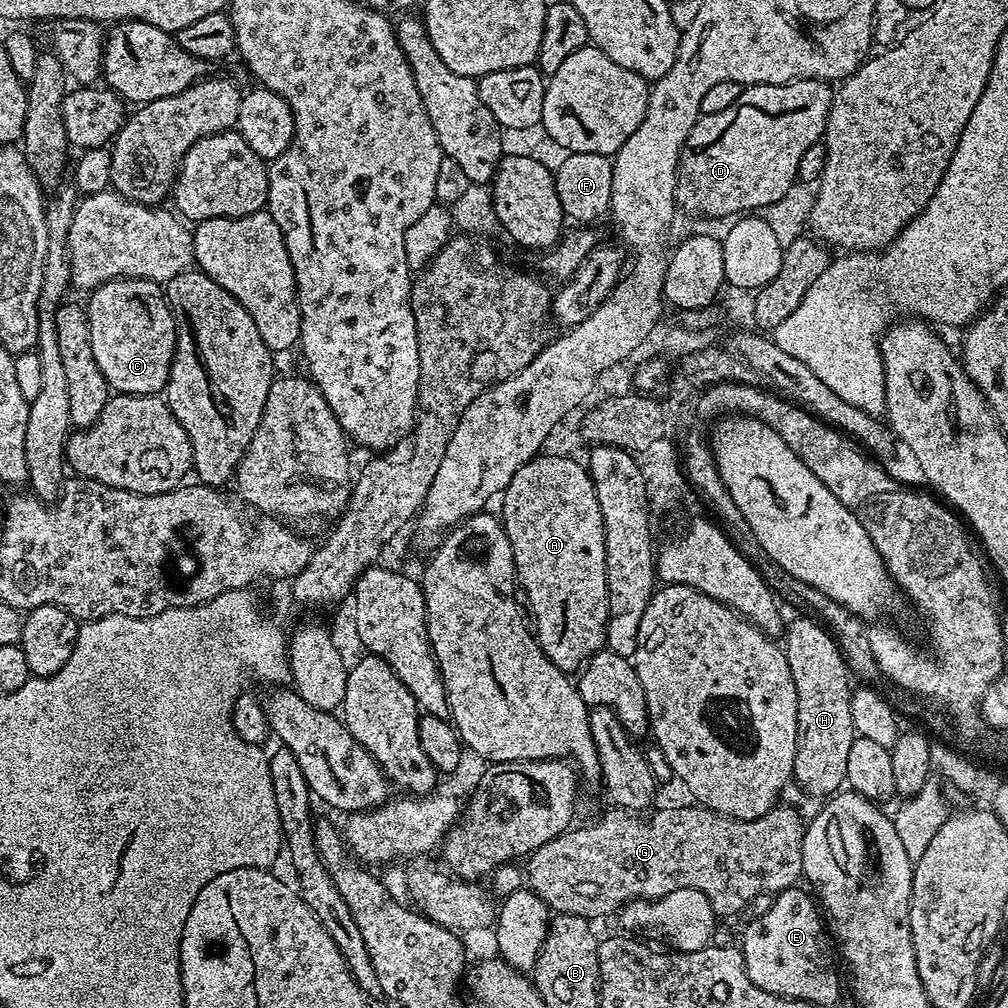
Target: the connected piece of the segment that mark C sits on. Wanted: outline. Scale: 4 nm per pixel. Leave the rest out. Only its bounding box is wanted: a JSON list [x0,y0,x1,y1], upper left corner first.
[86,280,176,396]

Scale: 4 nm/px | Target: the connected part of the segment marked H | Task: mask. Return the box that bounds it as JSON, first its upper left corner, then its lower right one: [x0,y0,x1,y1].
[782,614,857,798]

